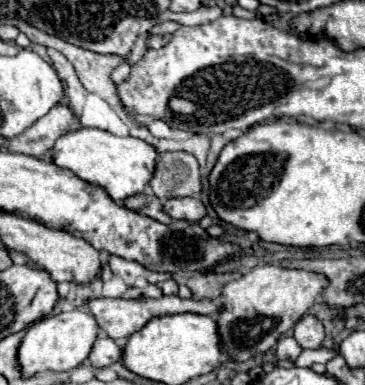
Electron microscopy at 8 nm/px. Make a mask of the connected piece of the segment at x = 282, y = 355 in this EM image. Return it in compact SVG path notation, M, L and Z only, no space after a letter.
M284 336L276 344L276 356L278 356L278 360L296 360L300 356L300 352L302 352L302 348L300 348L300 344L294 338Z

